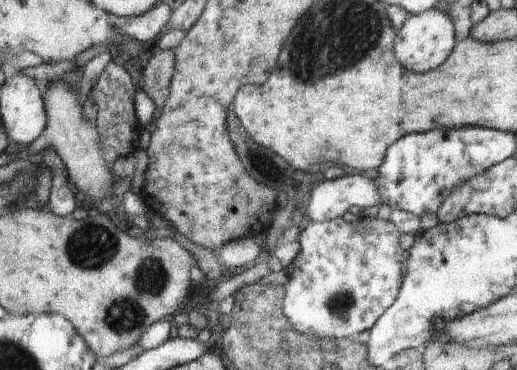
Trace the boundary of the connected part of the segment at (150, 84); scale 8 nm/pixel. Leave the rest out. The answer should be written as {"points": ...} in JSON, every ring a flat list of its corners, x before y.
{"points":[[149,48,144,61,143,90,160,110,168,97,168,86,174,76,174,49,160,51]]}

